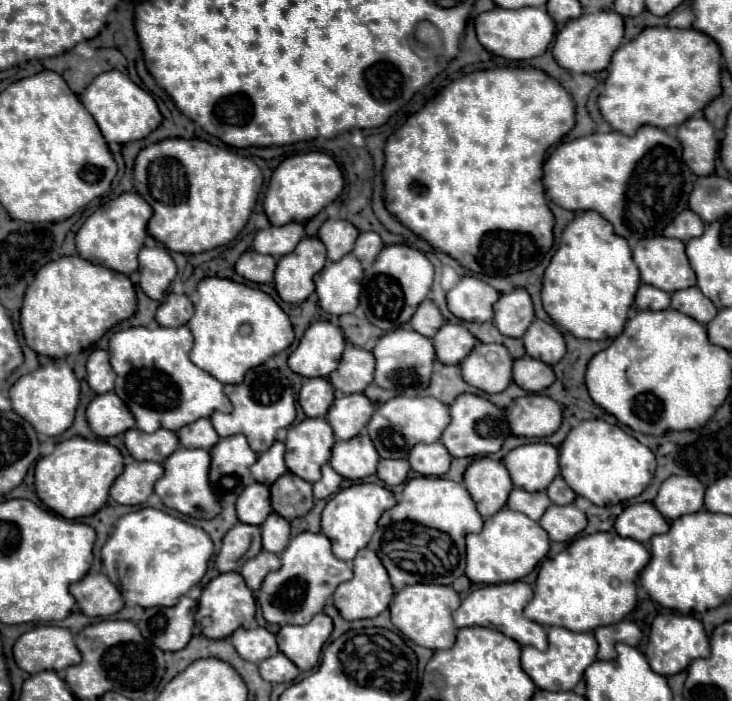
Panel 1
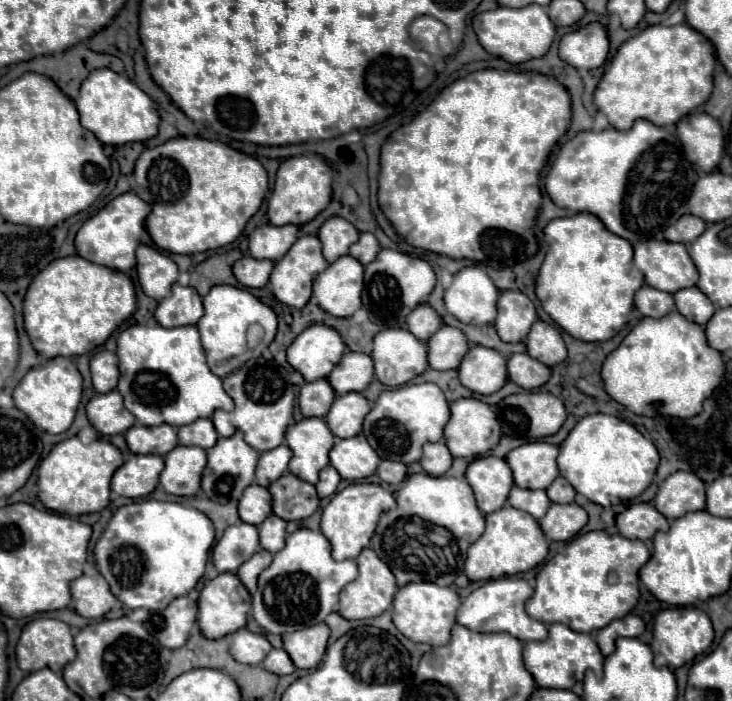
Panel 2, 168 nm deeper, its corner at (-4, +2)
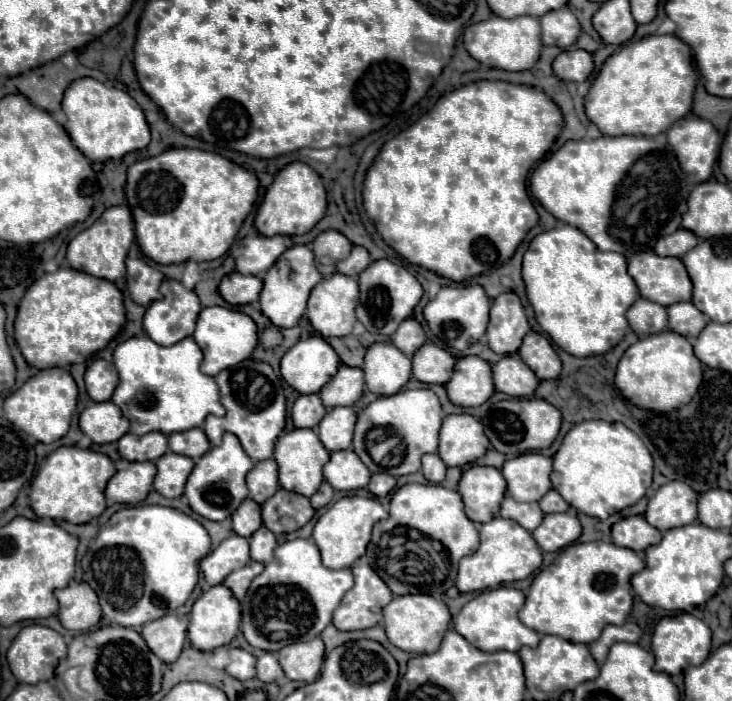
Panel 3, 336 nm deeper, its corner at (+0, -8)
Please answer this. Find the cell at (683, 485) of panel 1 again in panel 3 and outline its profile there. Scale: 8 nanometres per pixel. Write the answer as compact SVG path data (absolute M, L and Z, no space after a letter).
M667 482L649 498L645 520L661 532L691 524L697 520L697 498L699 494L685 482Z

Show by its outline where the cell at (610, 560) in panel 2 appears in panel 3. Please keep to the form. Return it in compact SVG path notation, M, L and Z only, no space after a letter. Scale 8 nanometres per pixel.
M585 542L567 546L561 556L543 572L539 572L529 588L527 602L519 610L519 618L525 626L537 630L539 634L555 634L569 642L591 644L601 636L601 630L607 624L623 624L631 612L633 596L631 596L631 576L641 572L645 562L629 548L619 548L609 542Z

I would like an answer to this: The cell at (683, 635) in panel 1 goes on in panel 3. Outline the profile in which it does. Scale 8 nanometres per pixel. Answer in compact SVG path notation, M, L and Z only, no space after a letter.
M687 612L665 616L659 620L659 624L653 630L651 650L655 656L655 670L675 676L675 674L681 674L689 666L701 666L701 662L705 662L711 650L711 630L703 620Z

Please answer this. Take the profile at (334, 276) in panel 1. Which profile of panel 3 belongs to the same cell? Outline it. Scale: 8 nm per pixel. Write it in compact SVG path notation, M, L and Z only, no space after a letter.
M335 272L323 278L309 294L307 318L325 338L347 336L355 324L355 306L359 298L357 280Z

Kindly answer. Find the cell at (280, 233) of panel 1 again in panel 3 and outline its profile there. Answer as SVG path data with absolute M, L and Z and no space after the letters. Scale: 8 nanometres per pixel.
M261 234L245 236L235 252L237 272L263 278L285 250L287 250L285 236L273 236L273 238Z

